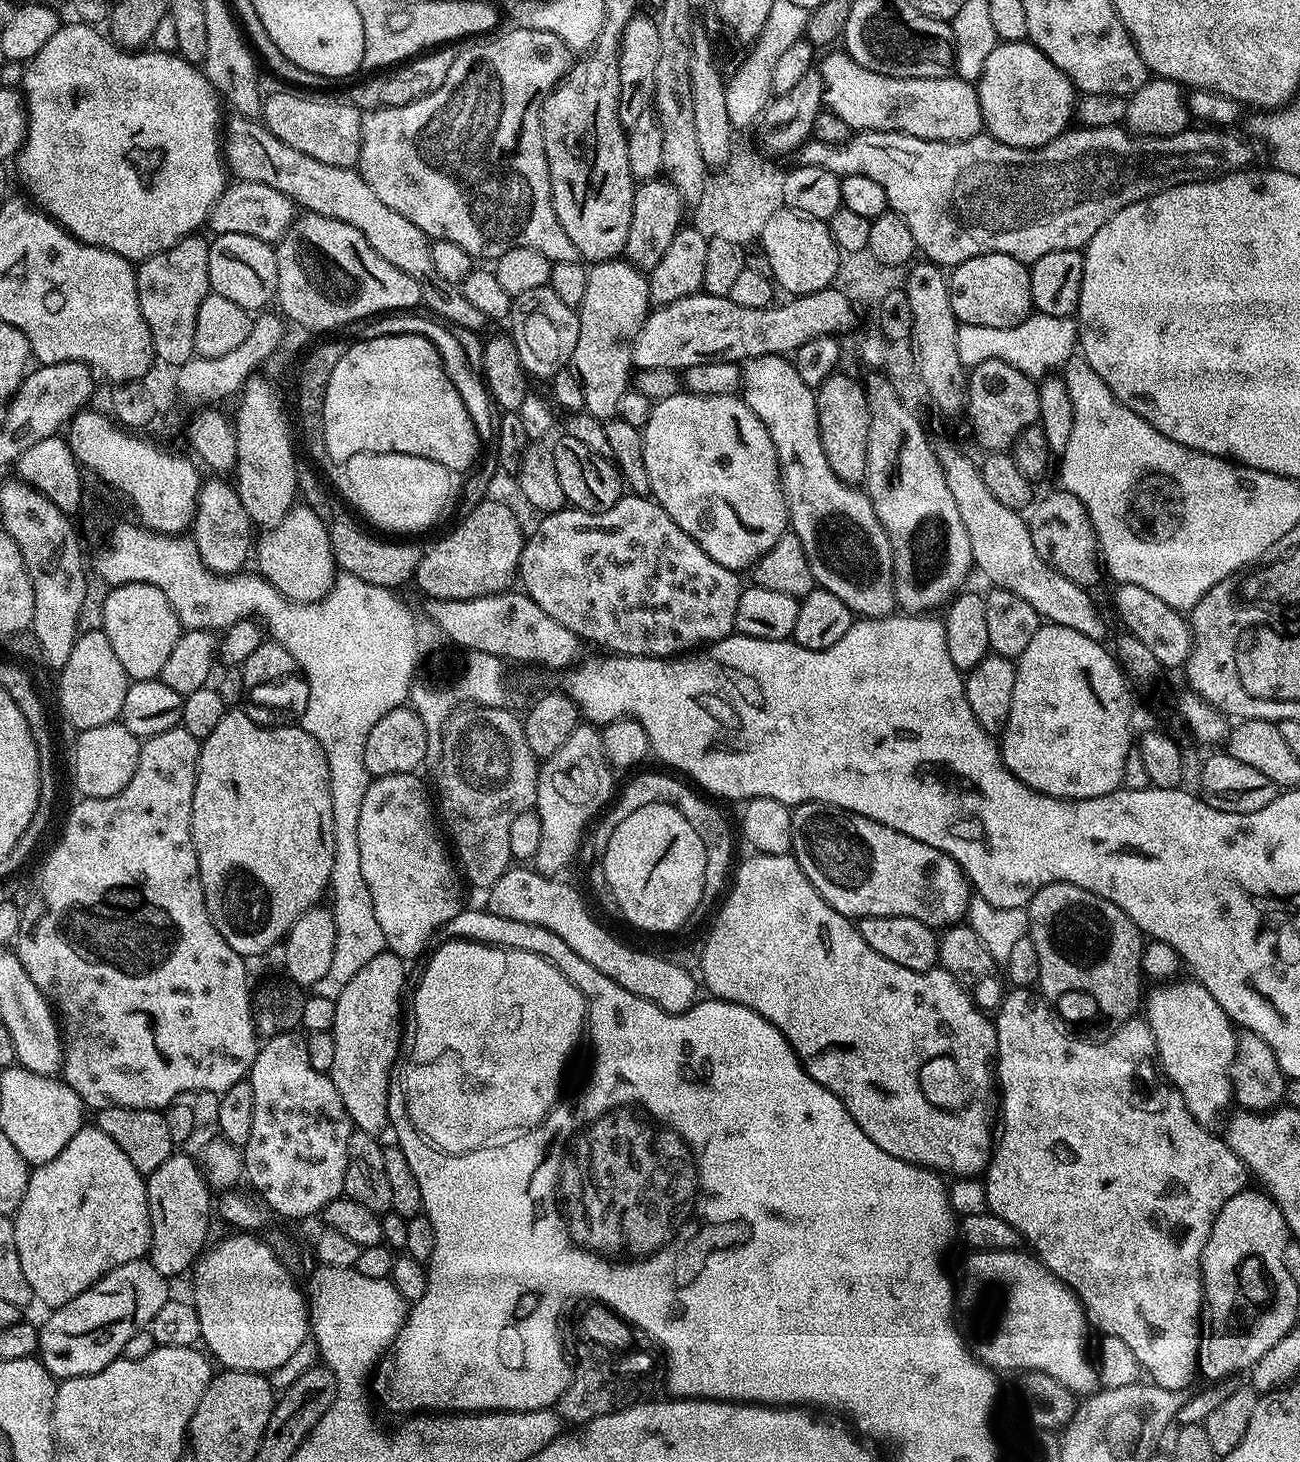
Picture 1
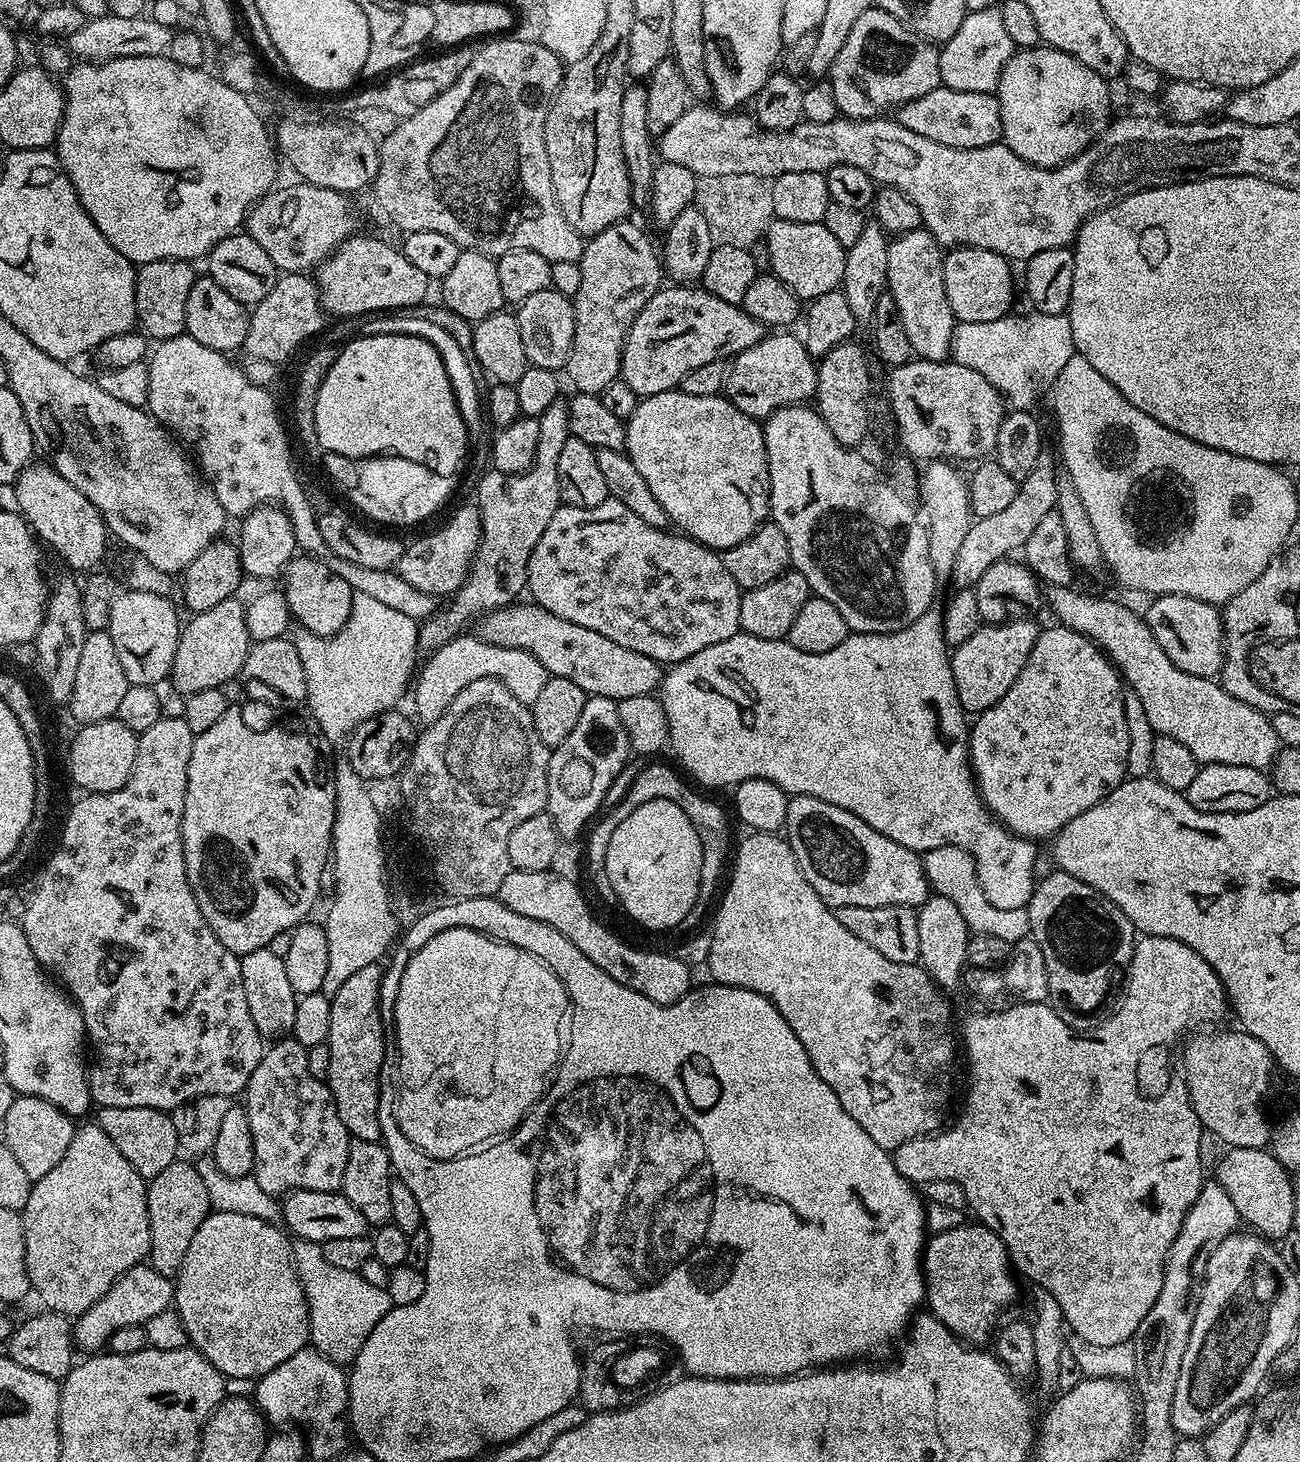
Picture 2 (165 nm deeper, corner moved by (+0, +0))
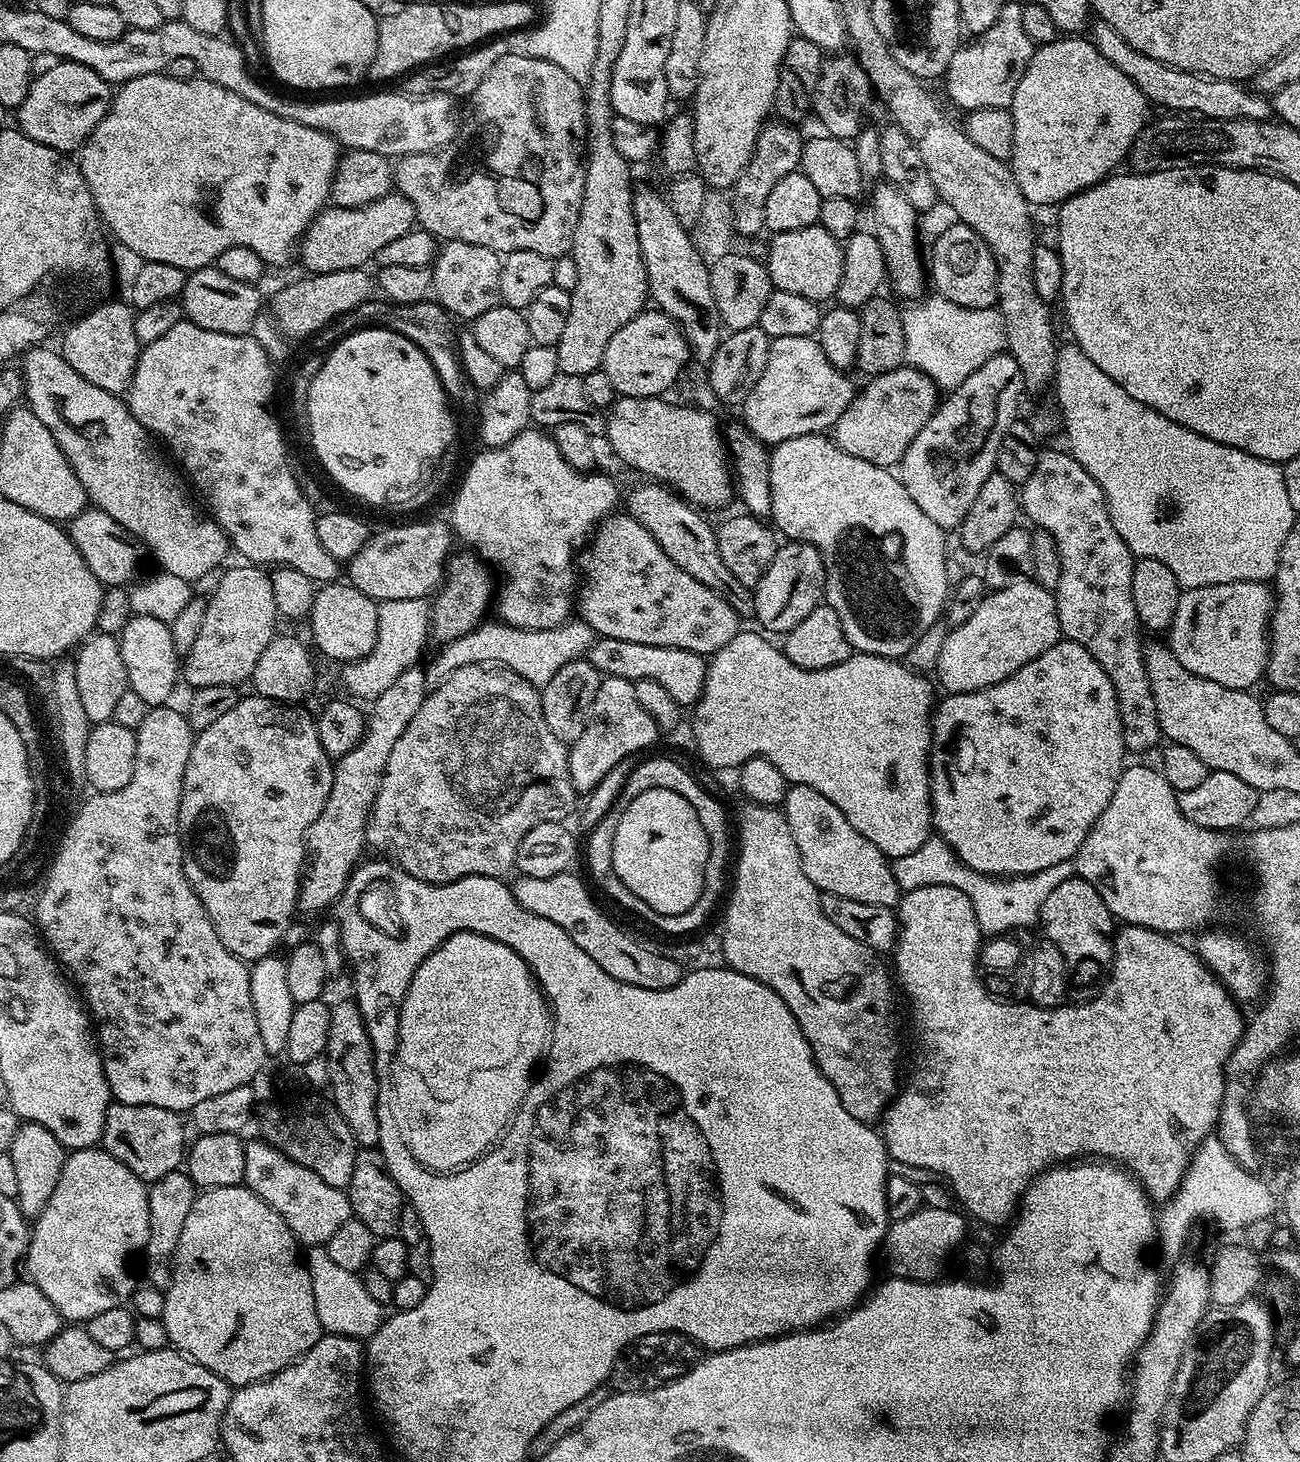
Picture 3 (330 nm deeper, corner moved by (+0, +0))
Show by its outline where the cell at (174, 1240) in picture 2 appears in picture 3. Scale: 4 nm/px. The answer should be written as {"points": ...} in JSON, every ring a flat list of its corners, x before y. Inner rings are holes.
{"points":[[177,1170,162,1178,151,1181,148,1188,150,1206,150,1230,148,1241,142,1249,144,1272,156,1290,166,1290,172,1281,172,1263,178,1250,178,1238,182,1238,182,1225,190,1215,190,1206,194,1206,198,1195,196,1183,188,1177,187,1171]]}

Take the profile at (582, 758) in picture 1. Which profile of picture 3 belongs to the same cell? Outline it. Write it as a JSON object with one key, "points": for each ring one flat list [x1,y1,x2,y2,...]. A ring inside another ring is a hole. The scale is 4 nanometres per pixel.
{"points":[[604,676,598,686,598,694,594,694,594,702,588,711,588,721,582,730,582,735,571,744,568,750,568,769,570,770,570,782,576,788,577,793,592,792,627,756,648,748,658,737,658,729,654,718,642,710,638,703,638,697,634,694,633,681,617,676]]}

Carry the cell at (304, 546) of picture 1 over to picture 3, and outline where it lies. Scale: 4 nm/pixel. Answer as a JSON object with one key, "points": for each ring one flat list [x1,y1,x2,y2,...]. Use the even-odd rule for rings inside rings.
{"points":[[333,582,315,589,312,609,308,612,306,622,313,630,312,644,317,653,320,651,326,659,340,660,339,662,360,660,370,652,378,638,378,604,377,601,372,600,366,594,362,594,354,584]]}

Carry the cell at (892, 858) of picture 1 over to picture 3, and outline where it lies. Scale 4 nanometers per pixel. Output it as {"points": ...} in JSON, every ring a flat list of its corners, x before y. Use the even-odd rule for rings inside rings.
{"points":[[793,784,784,796,782,811,788,819,790,834,794,834,802,870,806,870,806,878,816,888,842,898,854,898,854,902,874,902,874,906,891,909,899,905,902,893,898,882,894,882,889,857,870,838,862,838,830,798,822,798,810,786]]}

